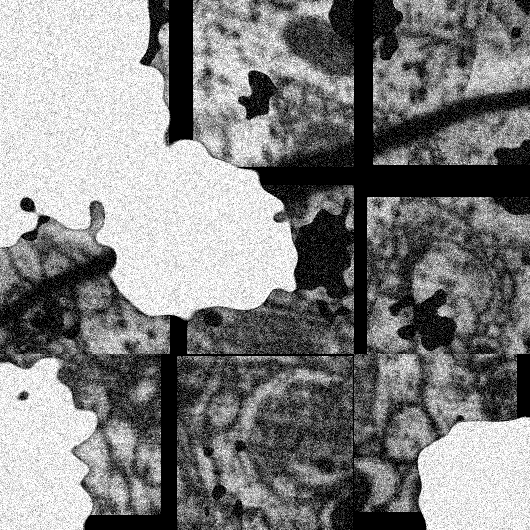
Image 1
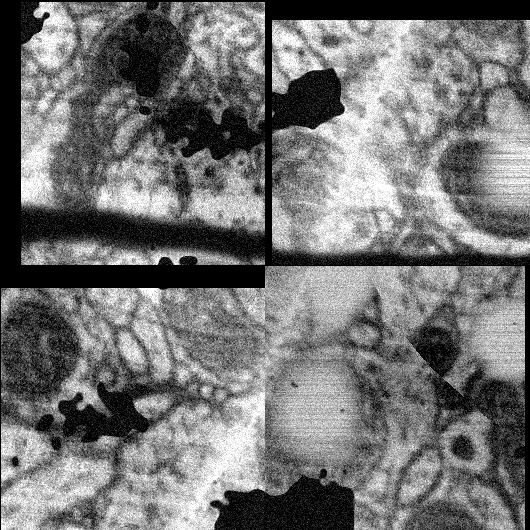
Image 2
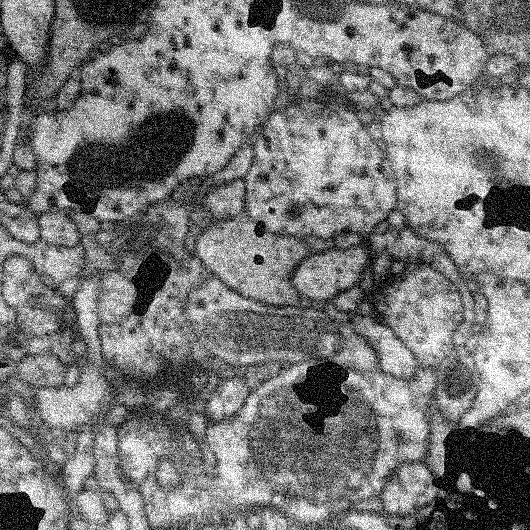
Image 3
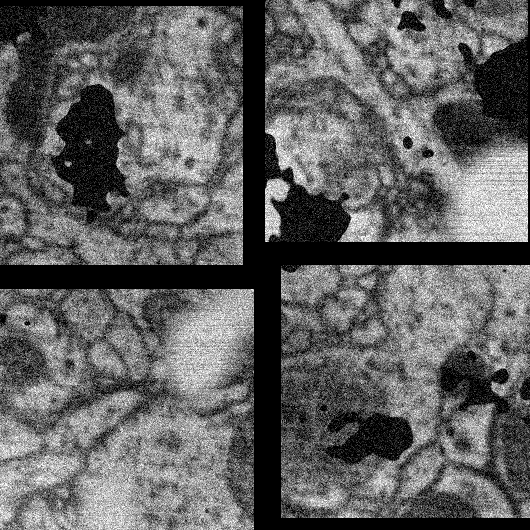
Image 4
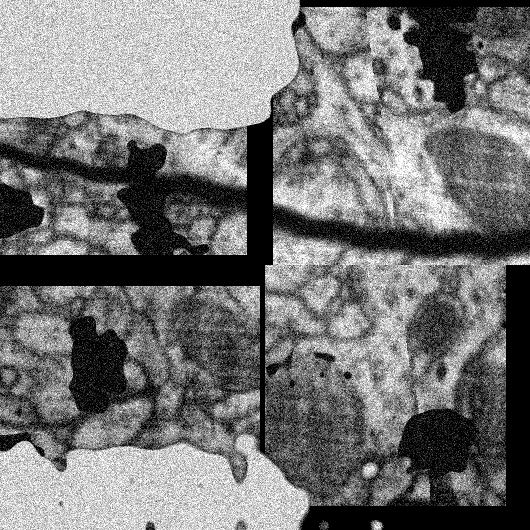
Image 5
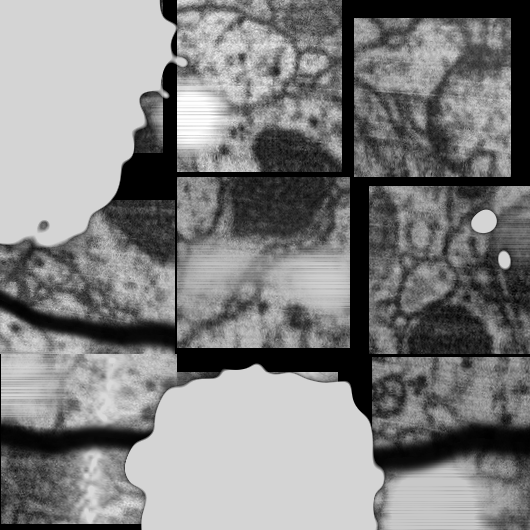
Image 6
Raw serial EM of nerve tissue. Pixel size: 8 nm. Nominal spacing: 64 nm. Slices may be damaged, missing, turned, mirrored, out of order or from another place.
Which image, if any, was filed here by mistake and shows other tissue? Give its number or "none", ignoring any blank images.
none

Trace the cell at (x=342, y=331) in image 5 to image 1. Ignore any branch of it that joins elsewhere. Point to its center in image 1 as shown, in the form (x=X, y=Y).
(x=449, y=393)

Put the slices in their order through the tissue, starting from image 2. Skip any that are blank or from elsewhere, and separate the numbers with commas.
2, 4, 5, 6, 3, 1

